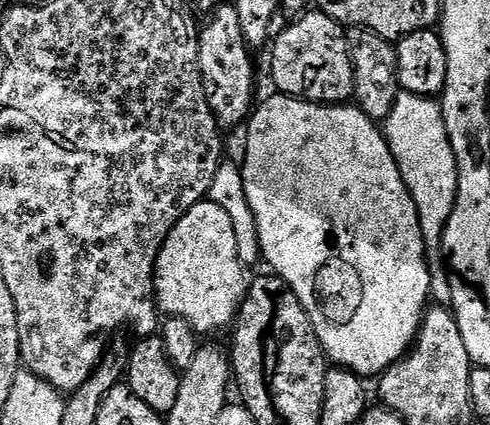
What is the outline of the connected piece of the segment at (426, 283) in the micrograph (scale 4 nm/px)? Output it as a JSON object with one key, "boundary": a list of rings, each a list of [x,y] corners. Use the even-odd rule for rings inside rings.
{"boundary":[[[274,94],[274,97],[272,97],[271,100],[266,100],[263,104],[261,101],[261,103],[255,107],[254,114],[250,117],[245,132],[246,161],[241,161],[240,167],[242,170],[242,177],[244,178],[244,194],[248,194],[248,204],[252,206],[252,214],[256,214],[256,228],[260,234],[262,260],[265,261],[265,263],[270,263],[269,271],[273,273],[273,275],[279,276],[284,282],[288,282],[288,286],[294,291],[296,298],[300,298],[304,310],[308,310],[308,314],[312,318],[312,326],[320,338],[322,348],[326,351],[327,361],[329,361],[331,365],[346,368],[348,371],[355,372],[357,376],[363,378],[369,378],[369,376],[374,376],[373,378],[381,377],[383,372],[386,372],[397,362],[397,360],[402,359],[402,357],[410,351],[414,341],[418,339],[418,330],[422,327],[422,317],[426,315],[426,309],[431,303],[430,296],[432,297],[432,289],[430,286],[430,261],[426,255],[426,243],[424,242],[422,231],[420,230],[420,218],[418,217],[418,211],[416,210],[416,202],[412,198],[408,186],[404,186],[404,178],[400,174],[398,163],[392,154],[389,144],[386,142],[385,135],[380,131],[379,125],[375,123],[375,121],[369,120],[369,118],[363,114],[361,108],[357,106],[311,104],[308,100],[299,100],[297,96],[284,96],[281,94]]]}

